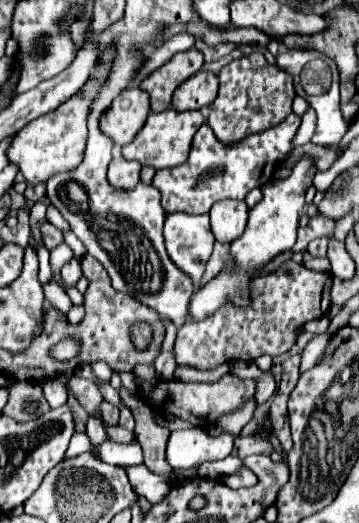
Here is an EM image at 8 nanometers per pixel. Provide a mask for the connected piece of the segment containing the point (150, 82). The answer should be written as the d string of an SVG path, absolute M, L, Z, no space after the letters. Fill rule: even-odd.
M192 48L186 52L174 54L164 66L154 70L140 82L140 88L150 94L150 108L152 112L162 112L170 108L170 100L174 90L194 76L204 64L204 56L200 50Z

